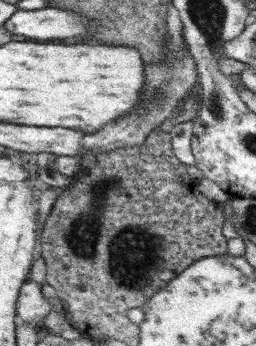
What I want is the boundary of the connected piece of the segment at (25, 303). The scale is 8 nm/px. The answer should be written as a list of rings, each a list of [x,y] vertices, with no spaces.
[[[31,280],[22,281],[16,297],[16,316],[34,326],[42,326],[50,304],[41,294],[41,285]]]

